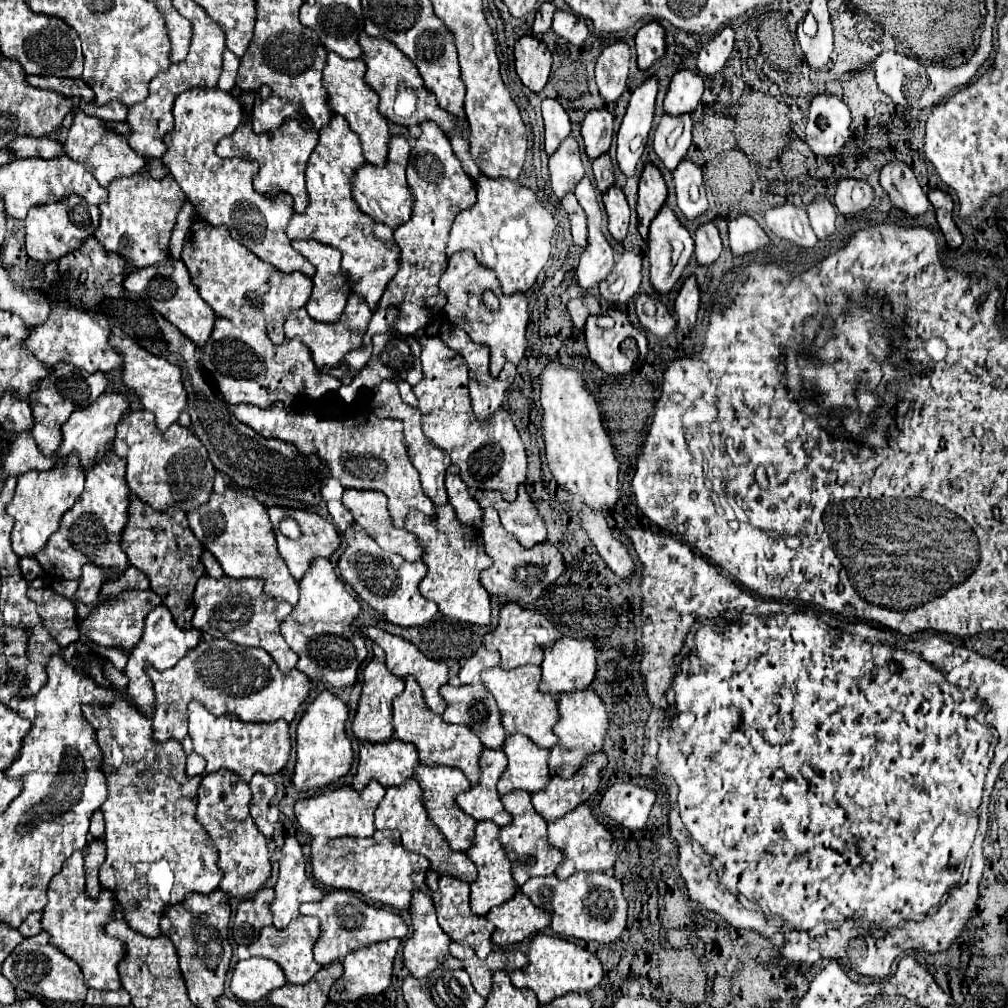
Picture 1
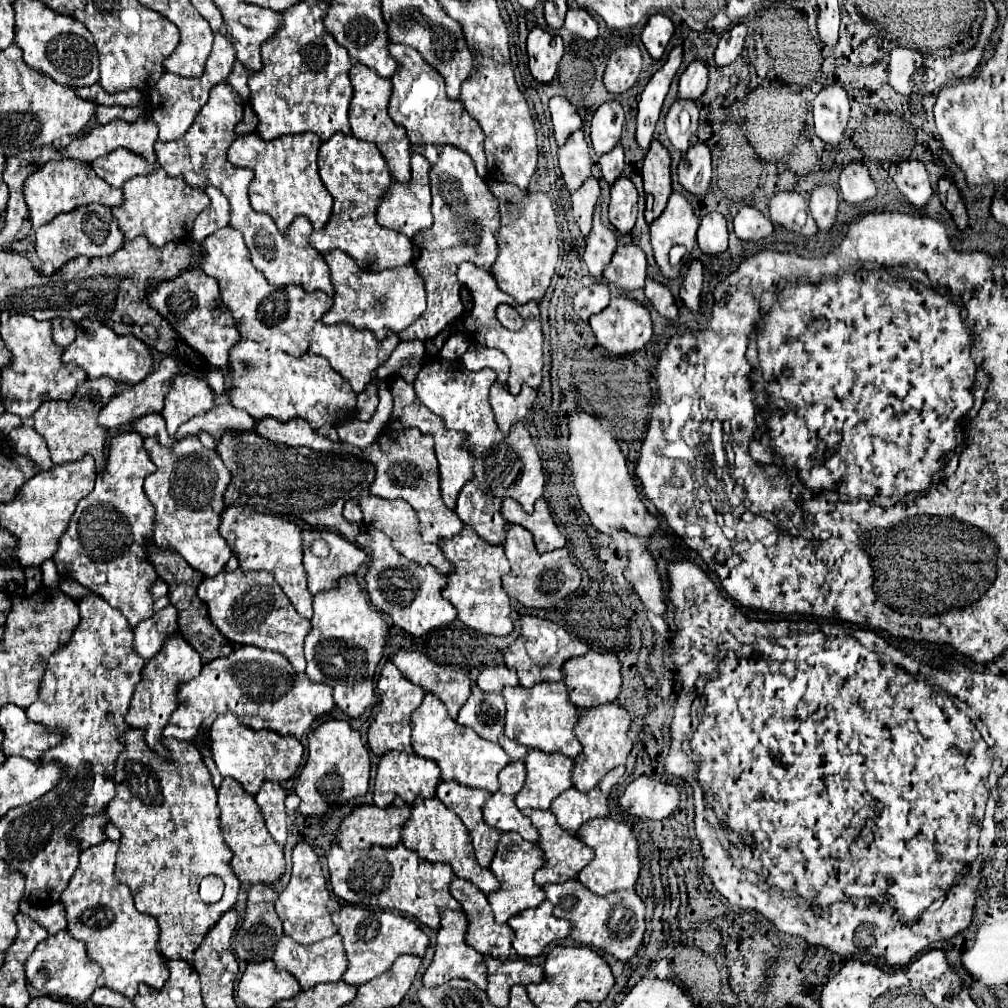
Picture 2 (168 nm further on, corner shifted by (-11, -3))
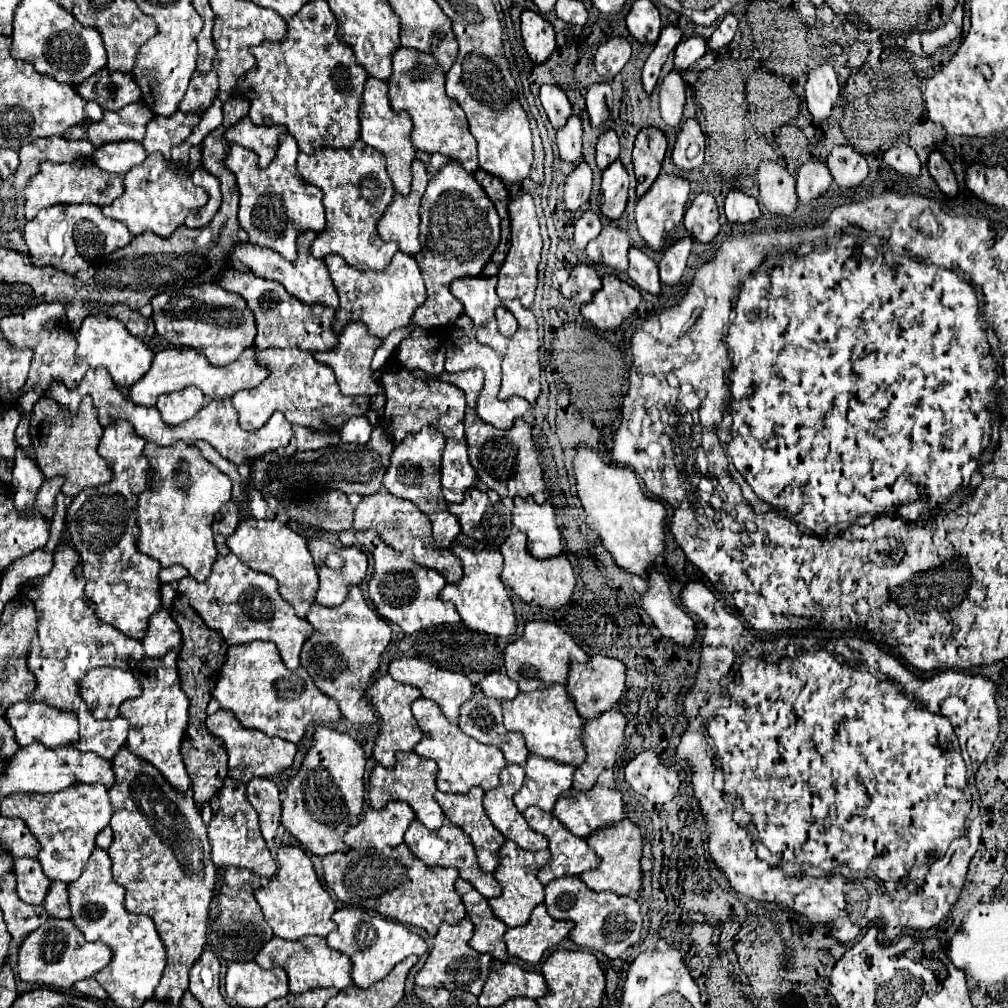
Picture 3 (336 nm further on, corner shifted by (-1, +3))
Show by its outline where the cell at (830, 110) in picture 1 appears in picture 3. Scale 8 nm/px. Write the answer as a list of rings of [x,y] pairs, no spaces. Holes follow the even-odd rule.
[[[822,63],[820,67],[808,73],[806,103],[816,123],[828,119],[838,97],[840,97],[840,85],[836,79],[836,71],[830,63]]]

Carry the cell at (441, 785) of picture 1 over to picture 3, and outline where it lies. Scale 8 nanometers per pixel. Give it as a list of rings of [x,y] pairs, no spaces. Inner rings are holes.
[[[472,789],[472,791],[466,793],[466,795],[452,795],[452,793],[440,793],[440,791],[436,793],[436,801],[440,803],[440,807],[442,807],[442,811],[446,813],[448,821],[452,821],[456,827],[460,827],[464,833],[470,835],[482,871],[494,873],[494,871],[498,869],[498,863],[500,863],[498,851],[500,851],[500,847],[504,845],[506,839],[504,839],[504,835],[492,825],[492,821],[488,819],[488,815],[486,815],[486,811],[484,811],[484,807],[482,807],[482,797],[484,797],[484,791],[482,791],[482,789]]]

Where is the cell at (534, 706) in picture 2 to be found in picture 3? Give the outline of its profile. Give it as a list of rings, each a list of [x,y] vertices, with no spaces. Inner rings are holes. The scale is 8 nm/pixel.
[[[550,685],[544,691],[518,693],[514,701],[502,701],[504,727],[508,731],[520,731],[526,739],[526,747],[530,753],[540,755],[544,759],[554,759],[558,763],[568,763],[578,767],[586,759],[584,743],[582,743],[582,717],[574,707],[574,701],[568,697],[562,685]]]

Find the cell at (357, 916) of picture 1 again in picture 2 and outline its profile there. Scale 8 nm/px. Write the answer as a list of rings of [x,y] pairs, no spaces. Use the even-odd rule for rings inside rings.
[[[344,905],[340,911],[334,911],[332,923],[338,927],[338,933],[342,935],[348,957],[348,969],[342,979],[352,985],[362,985],[374,979],[376,975],[384,973],[398,955],[412,953],[422,957],[428,947],[428,935],[412,919],[396,915],[392,911],[380,911],[380,921],[376,921],[374,911],[362,909],[358,905]]]

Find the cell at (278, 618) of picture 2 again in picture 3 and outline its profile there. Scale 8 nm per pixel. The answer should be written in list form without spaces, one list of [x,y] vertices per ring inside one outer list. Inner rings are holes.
[[[236,555],[218,557],[208,581],[198,583],[192,577],[178,581],[176,591],[188,597],[192,609],[204,619],[204,623],[218,631],[228,645],[242,645],[250,641],[272,641],[280,649],[282,661],[288,669],[300,665],[302,645],[312,637],[314,629],[306,619],[296,617],[294,609],[278,593],[278,583],[274,577],[254,571],[244,565]]]

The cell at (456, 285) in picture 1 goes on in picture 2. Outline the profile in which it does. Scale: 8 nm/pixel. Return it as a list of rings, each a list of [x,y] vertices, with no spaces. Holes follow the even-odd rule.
[[[466,261],[466,263],[460,263],[458,267],[458,281],[470,291],[472,295],[472,309],[470,313],[466,315],[464,319],[464,327],[466,327],[466,333],[468,337],[472,337],[474,341],[486,345],[486,347],[494,347],[494,349],[500,349],[508,361],[510,361],[510,377],[508,377],[508,389],[512,395],[516,395],[522,387],[522,383],[528,383],[530,387],[540,387],[540,381],[542,381],[542,327],[540,327],[540,311],[538,311],[538,303],[536,301],[530,301],[530,305],[518,305],[510,295],[506,295],[494,281],[494,277]],[[500,303],[508,303],[512,305],[524,319],[524,327],[520,331],[508,331],[498,319],[496,319],[496,307]]]

